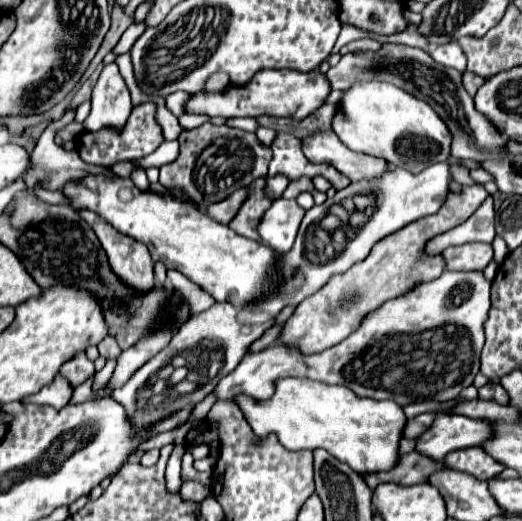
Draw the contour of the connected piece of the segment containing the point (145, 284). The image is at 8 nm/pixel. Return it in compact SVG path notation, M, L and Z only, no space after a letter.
M105 222L93 224L93 230L107 252L113 272L125 284L135 286L137 290L149 290L155 286L153 258L145 244L137 242L135 238L127 238Z

